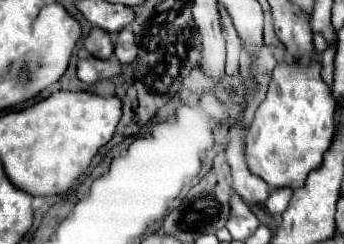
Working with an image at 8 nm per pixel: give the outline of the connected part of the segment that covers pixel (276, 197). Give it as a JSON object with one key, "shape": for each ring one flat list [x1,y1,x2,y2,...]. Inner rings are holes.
{"shape":[[271,189,267,203,265,203,267,209,271,211,271,215,281,215,287,209,291,193,293,193,293,189]]}

